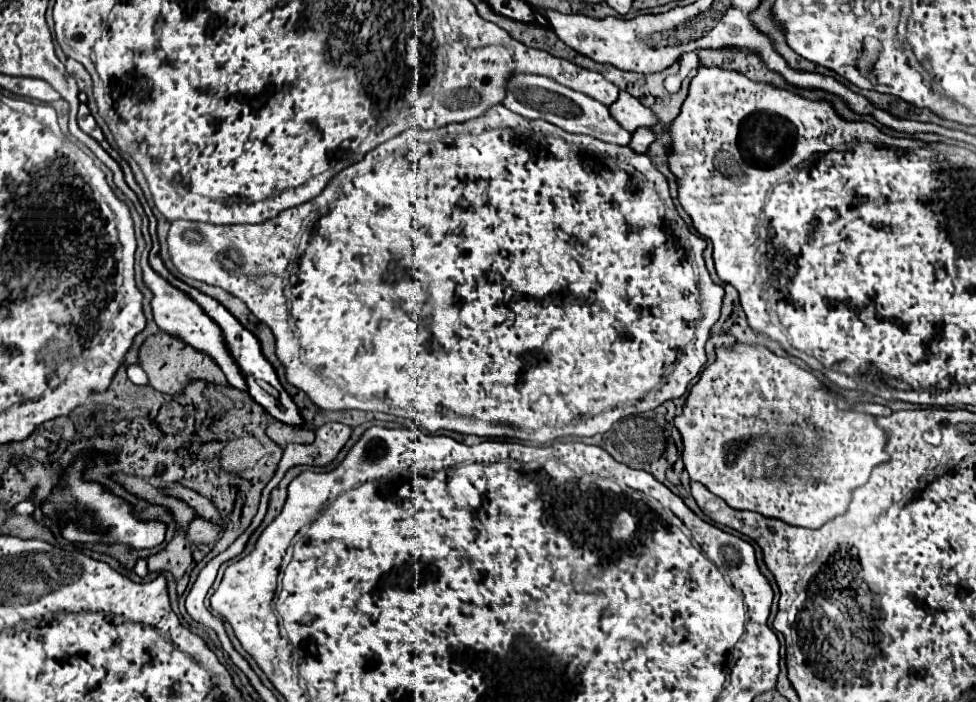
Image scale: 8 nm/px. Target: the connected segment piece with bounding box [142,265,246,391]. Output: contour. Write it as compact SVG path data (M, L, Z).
M144 265L142 271L144 271L144 283L146 283L146 287L152 291L152 295L154 295L152 301L150 301L150 305L152 305L152 313L154 313L156 325L158 325L162 331L166 331L166 333L172 333L172 335L178 335L178 337L186 339L186 343L192 345L194 349L210 355L210 357L220 365L220 369L224 371L228 383L230 383L232 387L238 387L238 389L246 391L244 377L240 375L240 371L238 371L234 359L230 357L228 349L224 349L226 345L224 345L220 327L216 327L216 323L212 323L212 319L202 311L202 307L200 307L196 301L192 301L192 299L190 299L188 295L184 295L182 291L174 289L168 281L156 277L156 273L154 273L148 265Z

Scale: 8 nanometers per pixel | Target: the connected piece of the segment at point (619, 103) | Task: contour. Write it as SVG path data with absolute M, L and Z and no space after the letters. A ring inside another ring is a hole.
M620 91L616 103L612 103L608 109L612 111L612 117L616 119L616 123L620 123L630 133L638 127L648 127L658 121L648 107L644 107L638 99L634 99L626 91Z

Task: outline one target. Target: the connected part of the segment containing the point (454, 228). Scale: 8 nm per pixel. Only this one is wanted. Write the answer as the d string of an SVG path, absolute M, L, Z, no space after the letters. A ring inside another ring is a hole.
M504 105L492 107L486 115L478 117L478 119L464 121L464 123L450 123L450 125L444 125L444 127L434 129L434 131L408 129L408 131L400 133L398 137L394 137L394 139L378 145L370 153L366 153L366 157L362 161L346 167L340 175L336 175L328 183L328 187L316 199L302 203L300 207L292 207L288 211L282 211L276 219L268 219L260 225L210 225L210 223L196 223L196 221L174 221L170 225L170 233L168 233L168 251L170 251L172 263L176 265L176 269L190 279L198 279L198 281L204 281L208 285L222 287L224 291L242 299L248 305L248 309L262 323L266 323L272 329L272 333L276 337L276 355L278 355L280 363L286 367L288 383L306 391L308 397L318 407L322 407L322 409L382 411L382 413L390 413L390 415L396 415L396 417L408 417L408 419L418 421L428 433L436 433L438 429L450 429L450 431L470 433L470 435L478 435L478 437L514 437L514 439L538 441L538 443L550 443L552 439L558 439L558 437L592 437L592 435L598 435L598 433L606 433L616 421L620 421L628 415L638 415L640 411L652 411L658 405L662 405L664 401L682 397L688 391L690 381L696 379L706 365L704 345L710 337L712 325L720 317L722 297L724 297L724 289L720 285L716 285L706 271L706 265L704 265L704 259L702 259L704 247L706 247L706 241L698 235L692 235L688 231L686 223L682 221L682 217L678 215L678 211L672 203L672 197L668 193L668 181L660 171L654 169L648 155L636 153L630 147L610 145L610 143L598 141L594 137L566 133L560 127L556 127L548 121L542 121L542 119L536 119L536 121L524 119L524 117L508 111ZM298 245L300 245L300 259L298 259L298 251L296 251ZM296 259L298 259L298 271L296 271ZM402 269L404 269L404 281L402 281ZM292 277L294 277L294 305L290 305L290 309L288 309L289 285L291 287L289 279L292 279Z

